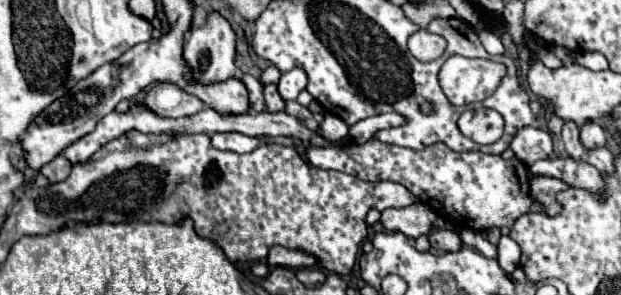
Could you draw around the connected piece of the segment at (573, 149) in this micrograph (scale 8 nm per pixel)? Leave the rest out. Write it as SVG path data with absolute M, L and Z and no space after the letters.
M566 121L566 123L564 123L562 143L564 143L566 153L568 153L572 159L576 159L576 161L586 159L586 149L584 149L584 145L580 143L580 137L578 137L578 127L576 127L572 121Z

